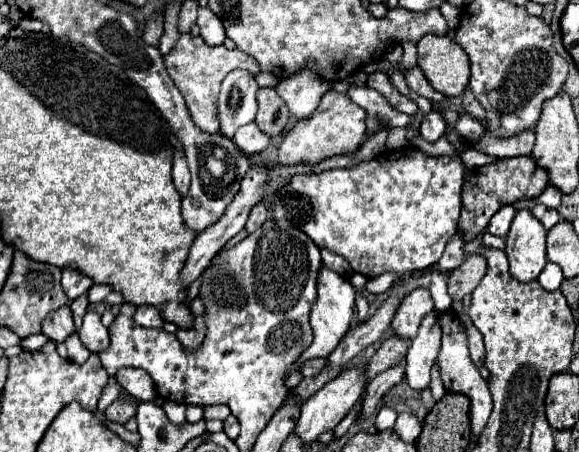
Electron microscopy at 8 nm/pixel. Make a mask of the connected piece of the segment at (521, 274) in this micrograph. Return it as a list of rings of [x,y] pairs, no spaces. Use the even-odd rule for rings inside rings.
[[[522,209],[516,213],[510,233],[506,237],[506,255],[510,273],[518,281],[534,281],[546,265],[546,229],[532,215]]]

